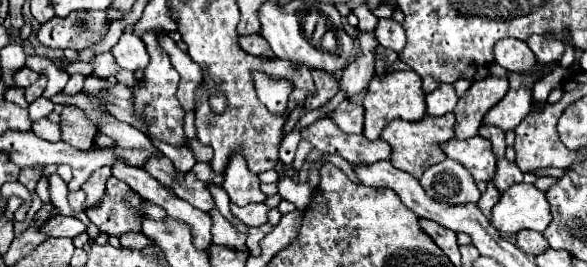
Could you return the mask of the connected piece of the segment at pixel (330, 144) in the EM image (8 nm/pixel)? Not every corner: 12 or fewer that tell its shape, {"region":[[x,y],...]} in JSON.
{"region":[[332,118],[300,130],[302,140],[350,164],[390,158],[382,138],[346,134]]}

